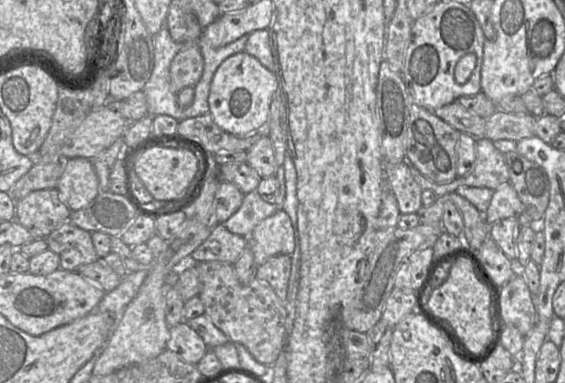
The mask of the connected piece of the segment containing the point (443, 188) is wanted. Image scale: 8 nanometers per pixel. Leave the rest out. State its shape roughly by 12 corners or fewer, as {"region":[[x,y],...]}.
{"region":[[476,138],[471,172],[451,182],[433,182],[410,166],[421,188],[439,197],[460,186],[495,190],[509,183],[505,155]]}

